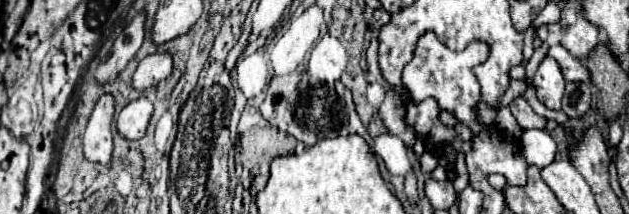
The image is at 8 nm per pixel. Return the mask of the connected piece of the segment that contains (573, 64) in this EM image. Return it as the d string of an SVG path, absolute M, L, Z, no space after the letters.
M561 45L549 47L549 57L553 57L559 63L565 81L581 81L581 83L593 85L589 69L583 65L581 59L569 55L569 51L565 51L565 47L561 47Z

